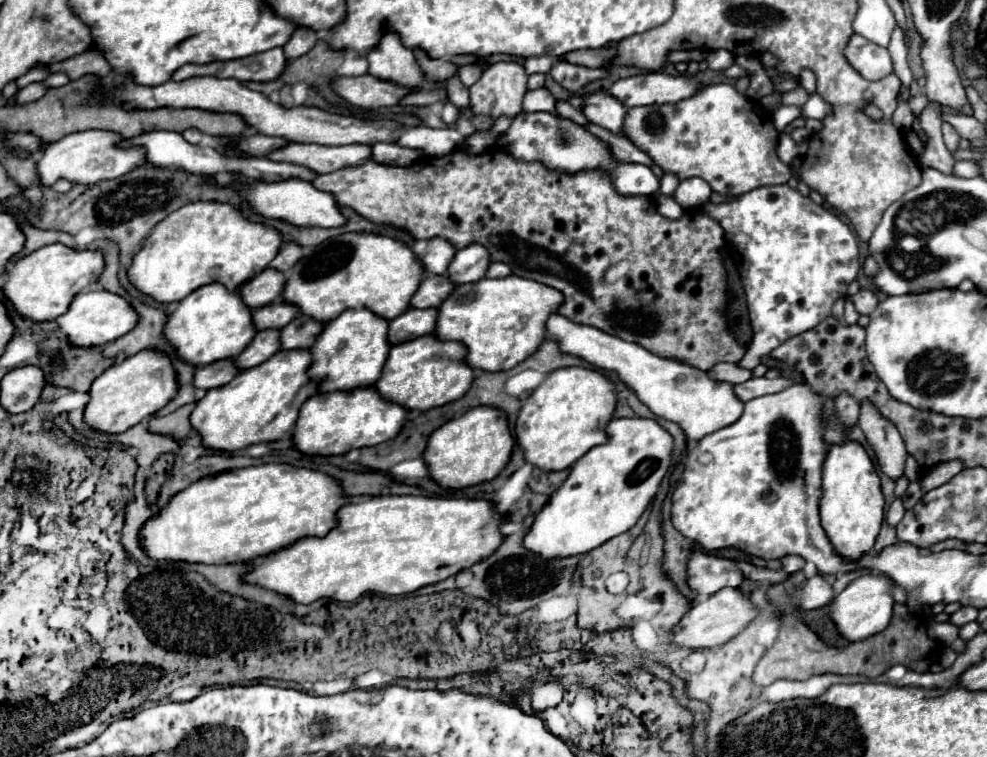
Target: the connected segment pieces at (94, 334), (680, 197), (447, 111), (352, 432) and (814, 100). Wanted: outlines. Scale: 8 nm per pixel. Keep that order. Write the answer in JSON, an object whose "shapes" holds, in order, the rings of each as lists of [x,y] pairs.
{"shapes":[[[[93,289],[87,293],[79,293],[73,303],[69,305],[69,311],[61,317],[57,317],[59,329],[63,335],[77,347],[101,347],[105,343],[111,343],[125,333],[129,333],[139,323],[139,313],[123,299],[121,295],[115,295],[105,289]]],[[[689,177],[681,181],[673,197],[683,209],[697,209],[697,207],[703,207],[711,199],[711,193],[713,189],[709,187],[707,181],[703,181],[701,177]]],[[[445,103],[443,105],[443,109],[441,109],[441,117],[443,117],[443,121],[447,123],[447,125],[451,125],[451,123],[455,123],[455,119],[461,119],[461,109],[459,107],[455,107],[453,103]]],[[[375,387],[317,393],[301,407],[293,441],[307,455],[343,455],[351,449],[379,445],[397,437],[407,421],[407,413],[403,405],[383,399]]],[[[817,93],[811,94],[802,107],[802,115],[812,115],[813,119],[822,120],[831,113],[831,107]]]]}

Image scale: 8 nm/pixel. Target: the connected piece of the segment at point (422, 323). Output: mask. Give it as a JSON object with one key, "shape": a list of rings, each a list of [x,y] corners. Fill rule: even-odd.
{"shape":[[[409,309],[403,315],[389,321],[389,341],[393,345],[415,339],[421,335],[429,335],[435,331],[437,323],[437,309]]]}

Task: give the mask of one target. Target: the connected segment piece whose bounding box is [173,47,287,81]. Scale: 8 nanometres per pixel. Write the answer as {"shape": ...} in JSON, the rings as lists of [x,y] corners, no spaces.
{"shape":[[[281,47],[255,53],[243,59],[233,59],[233,61],[215,61],[207,65],[183,65],[181,69],[175,71],[173,81],[183,81],[189,77],[231,77],[237,81],[273,81],[277,79],[287,65],[287,59],[283,55]]]}

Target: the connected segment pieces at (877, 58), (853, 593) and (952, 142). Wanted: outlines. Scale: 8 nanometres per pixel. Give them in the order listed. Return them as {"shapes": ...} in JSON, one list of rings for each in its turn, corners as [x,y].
{"shapes":[[[[861,35],[851,37],[851,43],[845,49],[845,57],[869,81],[879,81],[893,73],[893,61],[889,51]]],[[[867,573],[867,575],[861,575],[857,577],[855,581],[851,581],[845,591],[841,591],[833,603],[829,605],[831,607],[831,617],[839,629],[839,633],[843,637],[847,637],[849,641],[857,641],[857,639],[867,639],[879,631],[883,631],[887,625],[889,625],[889,619],[891,619],[891,613],[893,613],[893,597],[891,597],[891,579],[883,573]]],[[[949,123],[943,125],[943,139],[945,139],[945,145],[949,151],[955,151],[959,147],[959,135]]]]}

